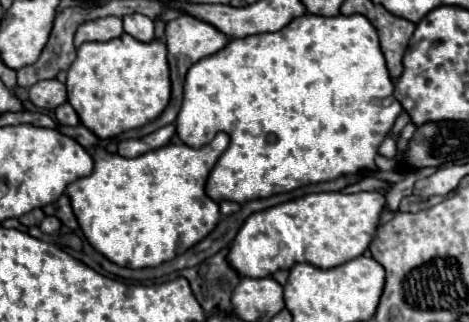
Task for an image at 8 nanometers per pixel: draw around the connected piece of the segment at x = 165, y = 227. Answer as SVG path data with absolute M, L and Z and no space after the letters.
M217 133L211 143L199 149L167 145L135 159L109 155L95 147L93 173L67 187L87 241L109 261L129 269L157 267L185 253L207 237L221 219L219 205L205 193L205 181L227 147L227 133Z

